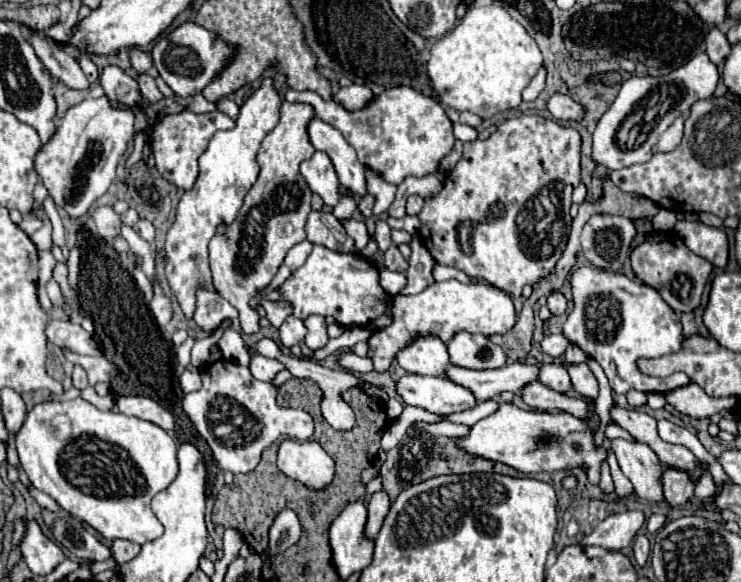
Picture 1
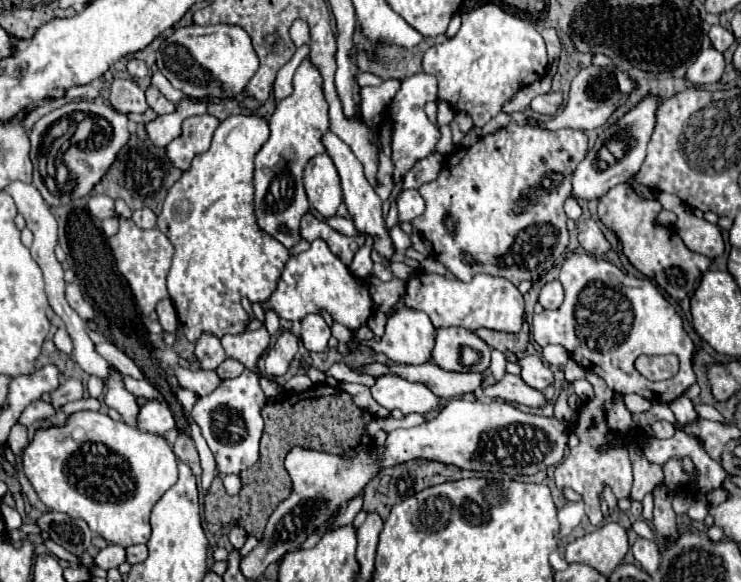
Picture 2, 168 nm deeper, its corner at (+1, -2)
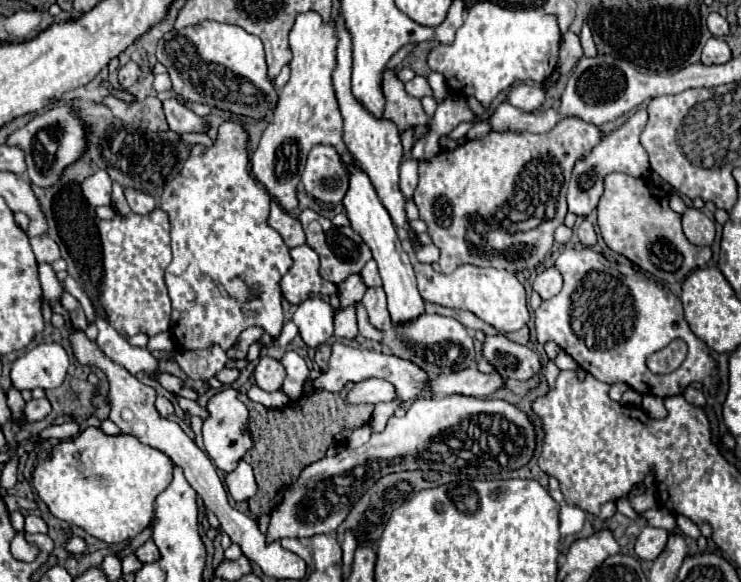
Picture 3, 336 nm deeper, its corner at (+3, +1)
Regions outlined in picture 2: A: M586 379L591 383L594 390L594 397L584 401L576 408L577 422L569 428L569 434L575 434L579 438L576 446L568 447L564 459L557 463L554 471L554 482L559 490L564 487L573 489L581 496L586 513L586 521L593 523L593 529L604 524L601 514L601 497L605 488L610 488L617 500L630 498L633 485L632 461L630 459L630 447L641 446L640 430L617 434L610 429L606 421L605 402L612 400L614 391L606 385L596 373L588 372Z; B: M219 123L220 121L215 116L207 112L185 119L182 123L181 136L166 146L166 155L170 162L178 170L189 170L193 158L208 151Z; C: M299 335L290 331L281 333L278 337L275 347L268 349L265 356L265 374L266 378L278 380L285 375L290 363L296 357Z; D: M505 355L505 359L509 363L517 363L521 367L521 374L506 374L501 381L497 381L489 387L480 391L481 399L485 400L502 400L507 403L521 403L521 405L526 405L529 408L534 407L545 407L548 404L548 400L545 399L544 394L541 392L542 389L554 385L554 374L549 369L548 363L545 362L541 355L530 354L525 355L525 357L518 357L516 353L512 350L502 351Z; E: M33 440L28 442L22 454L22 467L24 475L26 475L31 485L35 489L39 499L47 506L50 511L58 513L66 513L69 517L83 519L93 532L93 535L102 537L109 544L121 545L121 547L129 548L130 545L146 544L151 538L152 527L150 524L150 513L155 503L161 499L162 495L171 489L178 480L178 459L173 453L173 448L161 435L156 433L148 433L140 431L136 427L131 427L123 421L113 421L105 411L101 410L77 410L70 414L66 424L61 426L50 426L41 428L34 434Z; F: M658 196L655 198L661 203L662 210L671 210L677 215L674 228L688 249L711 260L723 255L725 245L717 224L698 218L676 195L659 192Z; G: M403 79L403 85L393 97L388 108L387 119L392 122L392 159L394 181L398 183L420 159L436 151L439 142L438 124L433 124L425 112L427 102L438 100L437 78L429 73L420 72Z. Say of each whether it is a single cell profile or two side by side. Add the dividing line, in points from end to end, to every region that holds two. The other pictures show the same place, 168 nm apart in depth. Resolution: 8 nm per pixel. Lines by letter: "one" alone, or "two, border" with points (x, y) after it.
A: one
B: one
C: one
D: two, border (520, 375), (527, 384), (540, 391)
E: one
F: one
G: one

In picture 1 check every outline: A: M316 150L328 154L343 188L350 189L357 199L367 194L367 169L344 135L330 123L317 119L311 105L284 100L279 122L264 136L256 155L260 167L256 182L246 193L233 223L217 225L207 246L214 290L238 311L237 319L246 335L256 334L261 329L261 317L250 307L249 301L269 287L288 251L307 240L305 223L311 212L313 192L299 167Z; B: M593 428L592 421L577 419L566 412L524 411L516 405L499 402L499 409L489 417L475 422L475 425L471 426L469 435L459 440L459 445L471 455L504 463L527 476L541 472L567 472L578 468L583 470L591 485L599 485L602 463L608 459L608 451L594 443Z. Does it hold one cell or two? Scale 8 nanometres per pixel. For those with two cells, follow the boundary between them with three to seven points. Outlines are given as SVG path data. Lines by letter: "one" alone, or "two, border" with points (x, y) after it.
A: two, border (314, 116), (307, 123), (306, 132), (309, 142), (317, 149)
B: one

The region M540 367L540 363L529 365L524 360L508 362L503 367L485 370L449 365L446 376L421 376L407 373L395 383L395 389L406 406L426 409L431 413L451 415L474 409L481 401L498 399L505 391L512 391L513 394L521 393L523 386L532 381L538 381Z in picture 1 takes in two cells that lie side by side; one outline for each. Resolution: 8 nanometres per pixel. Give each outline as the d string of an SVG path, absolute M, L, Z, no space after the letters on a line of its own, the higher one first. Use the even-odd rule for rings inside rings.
M524 360L508 362L500 368L473 370L449 365L446 376L470 392L481 402L498 399L505 391L521 393L522 388L532 381L538 381L541 364L529 365Z
M407 373L395 389L406 406L426 409L431 413L451 415L474 409L479 401L470 389L463 388L448 376L421 376Z

